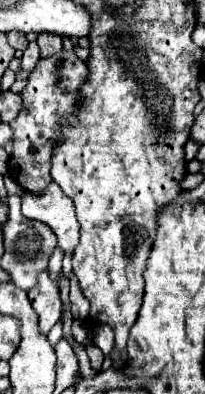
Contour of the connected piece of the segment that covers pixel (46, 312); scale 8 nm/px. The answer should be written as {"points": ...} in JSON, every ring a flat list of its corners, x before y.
{"points":[[42,272,38,278,38,284,28,290,28,298,32,308,38,314,38,330,40,334,48,334,50,328,60,320,62,316,62,302,56,284,50,280,48,272]]}

